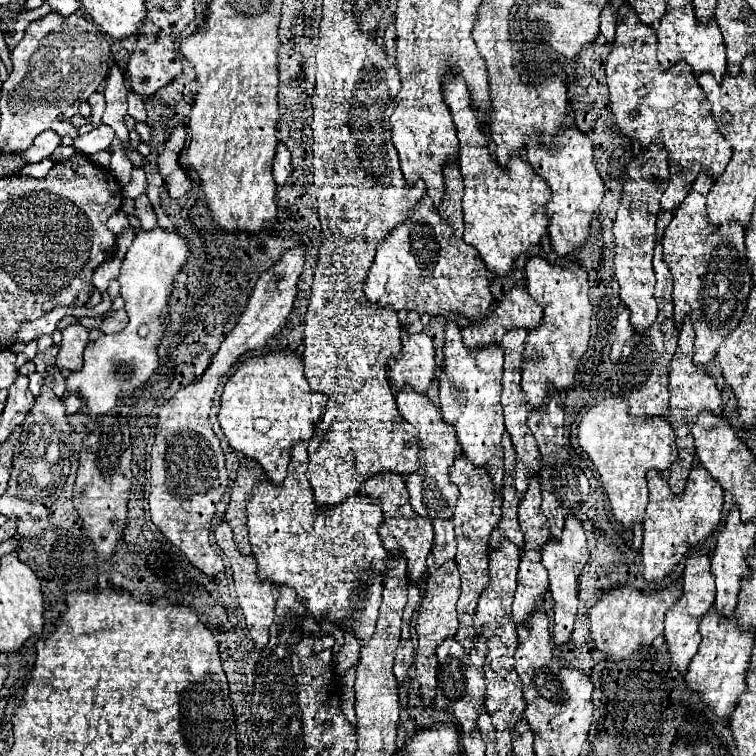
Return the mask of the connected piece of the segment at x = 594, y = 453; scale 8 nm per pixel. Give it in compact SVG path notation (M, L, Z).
M610 395L590 407L582 417L578 425L578 441L600 473L614 517L624 527L632 527L636 521L642 523L648 505L646 471L666 471L676 459L676 441L670 421L666 417L630 417L628 401L620 395Z

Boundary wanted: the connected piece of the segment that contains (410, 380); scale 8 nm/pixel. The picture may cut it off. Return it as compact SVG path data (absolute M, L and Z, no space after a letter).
M404 329L401 343L402 357L400 359L392 358L388 362L388 375L392 392L395 395L408 383L416 391L426 393L426 389L430 387L430 383L436 377L432 339L426 333L410 335Z

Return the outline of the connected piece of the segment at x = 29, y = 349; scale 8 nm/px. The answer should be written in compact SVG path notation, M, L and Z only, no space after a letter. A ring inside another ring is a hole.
M32 339L26 347L24 347L24 351L22 353L18 353L18 361L16 361L16 365L20 367L22 363L26 363L26 361L30 361L30 359L34 359L34 355L36 355L36 345L38 345L38 341L36 339Z

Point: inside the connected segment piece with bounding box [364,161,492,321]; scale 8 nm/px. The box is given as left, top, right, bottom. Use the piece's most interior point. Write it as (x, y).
(423, 264)

